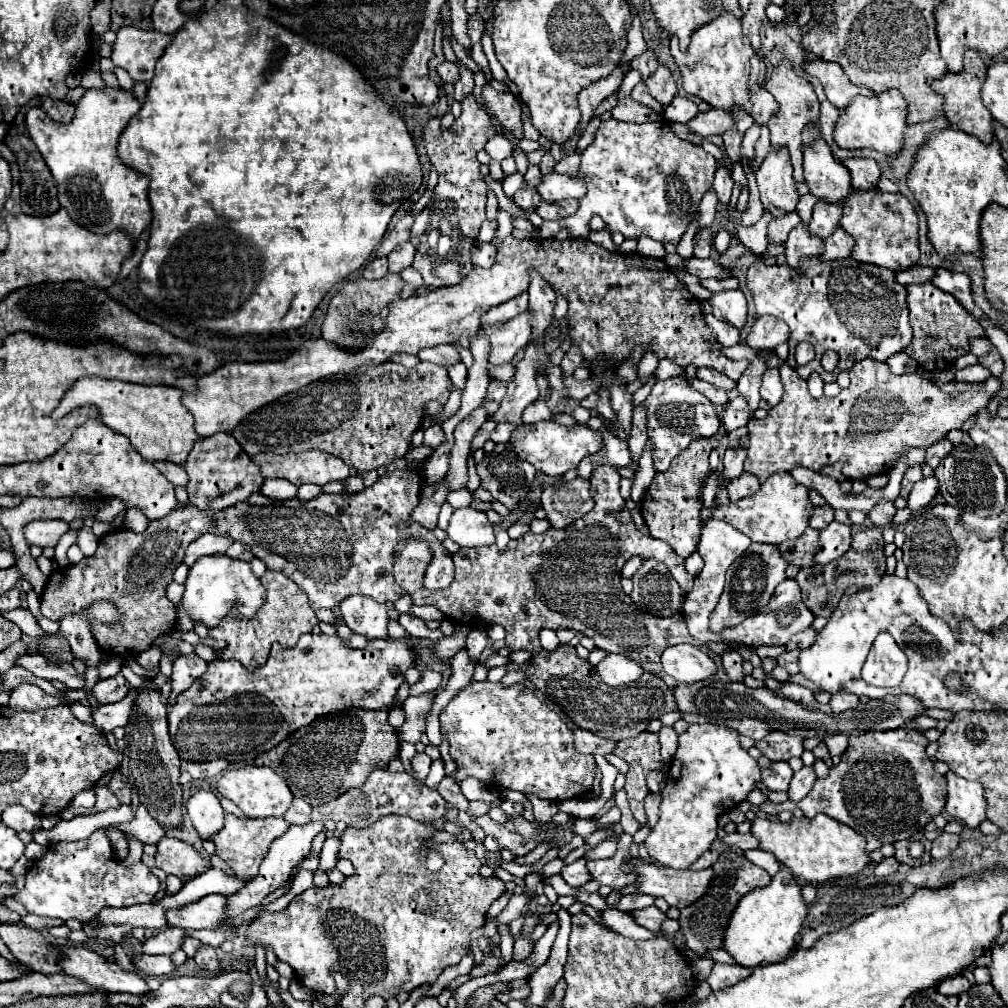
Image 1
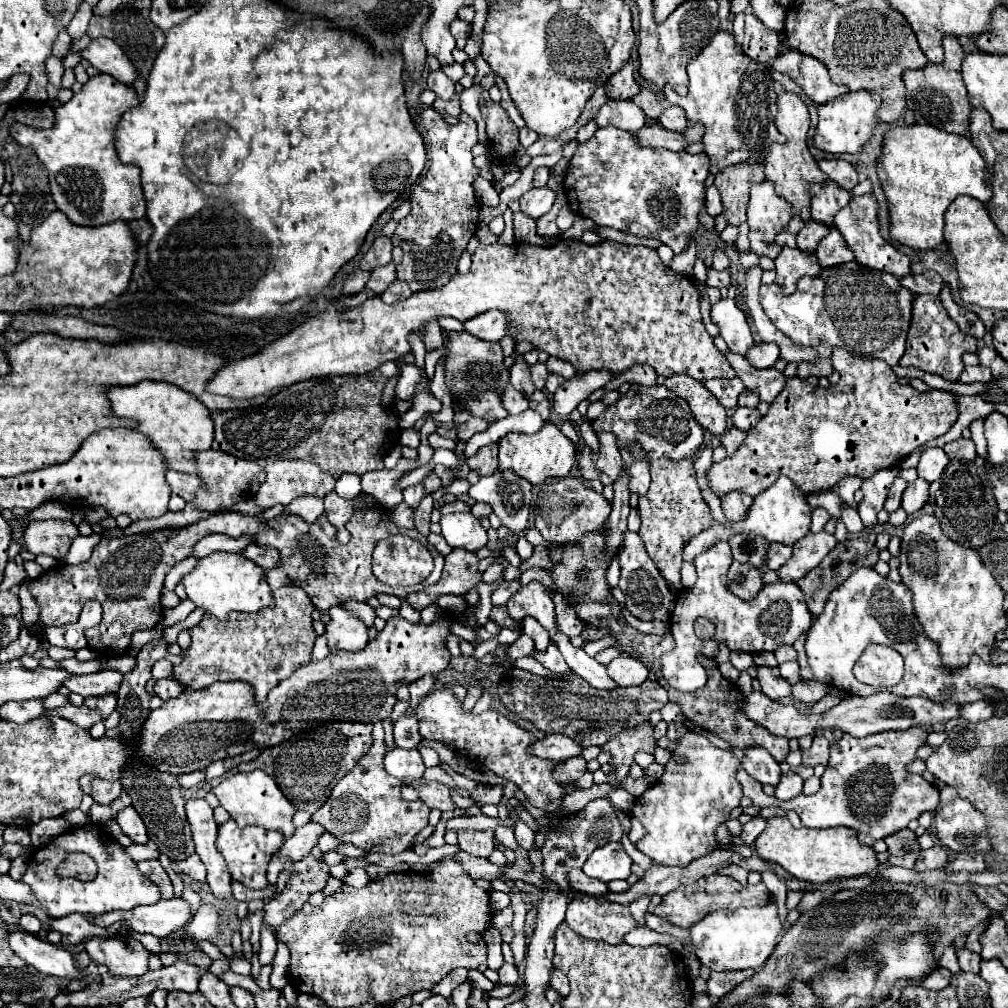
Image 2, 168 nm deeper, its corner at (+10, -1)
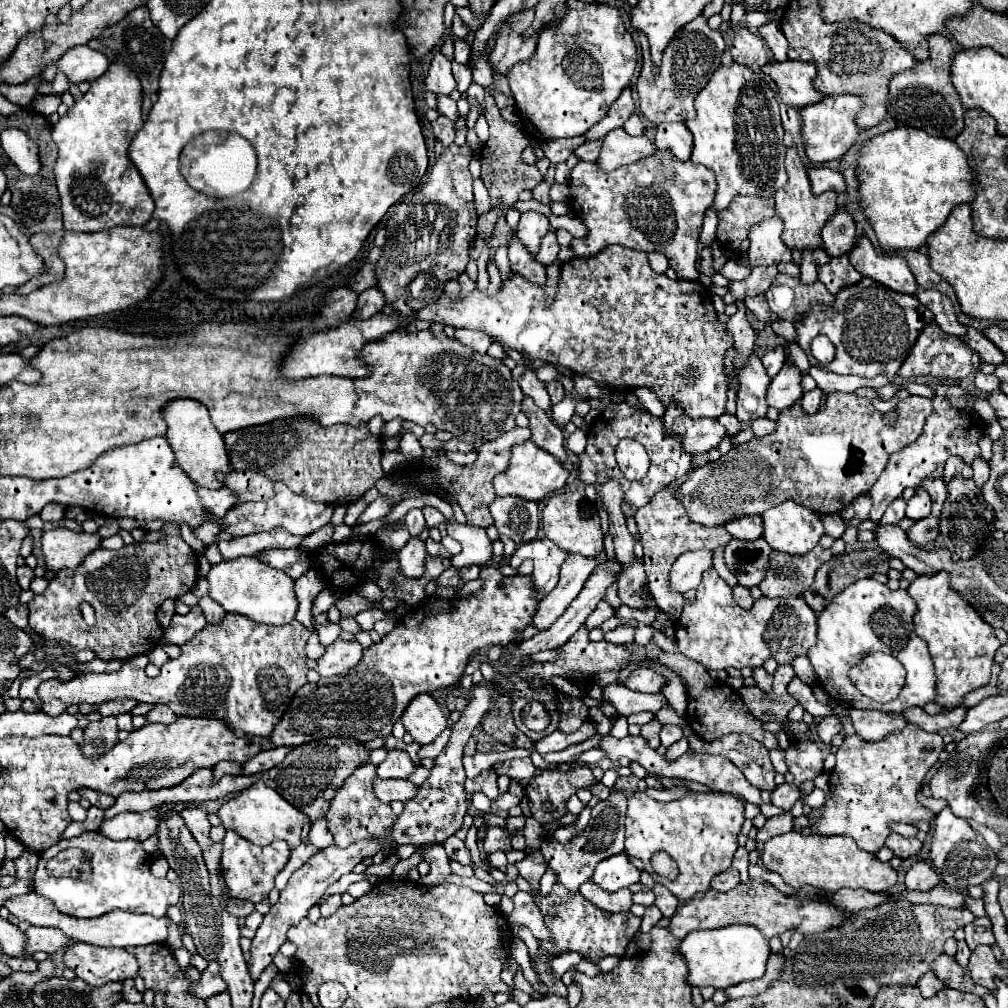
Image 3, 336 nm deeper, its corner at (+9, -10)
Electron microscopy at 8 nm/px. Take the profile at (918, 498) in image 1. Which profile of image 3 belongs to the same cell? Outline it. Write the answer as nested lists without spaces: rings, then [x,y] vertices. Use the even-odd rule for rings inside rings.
[[[917,489],[915,495],[907,501],[907,517],[913,521],[919,521],[931,513],[931,497],[925,489]]]

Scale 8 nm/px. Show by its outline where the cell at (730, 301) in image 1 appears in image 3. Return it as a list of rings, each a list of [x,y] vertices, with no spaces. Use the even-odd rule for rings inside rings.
[[[751,353],[747,363],[739,369],[739,401],[737,401],[737,419],[741,423],[749,423],[757,417],[765,417],[767,403],[765,403],[765,391],[771,379],[767,377],[767,371],[761,363],[761,359]]]

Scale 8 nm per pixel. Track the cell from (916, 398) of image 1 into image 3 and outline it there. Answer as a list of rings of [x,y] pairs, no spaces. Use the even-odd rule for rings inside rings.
[[[827,393],[819,405],[819,411],[809,415],[803,411],[801,401],[793,407],[781,411],[777,419],[777,429],[765,437],[753,437],[749,443],[733,447],[719,461],[707,463],[693,469],[679,487],[679,499],[687,505],[689,517],[701,525],[723,525],[733,517],[761,515],[765,509],[775,507],[787,499],[793,499],[815,513],[841,513],[857,495],[869,493],[873,483],[879,479],[887,467],[889,455],[911,445],[923,431],[927,417],[933,413],[933,401],[927,397],[911,395],[897,403],[897,421],[887,425],[883,413],[879,413],[871,399],[857,393]]]

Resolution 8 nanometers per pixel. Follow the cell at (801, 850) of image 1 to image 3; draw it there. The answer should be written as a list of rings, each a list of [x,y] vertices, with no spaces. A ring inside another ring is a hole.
[[[789,831],[765,843],[761,861],[769,871],[779,873],[783,881],[793,889],[813,885],[825,891],[839,891],[843,887],[889,891],[897,883],[897,871],[889,863],[881,863],[873,853],[859,849],[851,837],[821,837],[813,833],[801,835],[797,831]]]

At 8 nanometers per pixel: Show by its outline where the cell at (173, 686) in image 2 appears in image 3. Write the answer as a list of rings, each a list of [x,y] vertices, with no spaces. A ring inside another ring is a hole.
[[[155,705],[149,713],[147,713],[147,719],[151,721],[151,723],[173,723],[175,721],[175,713],[173,711],[169,711],[169,707],[167,705]]]

